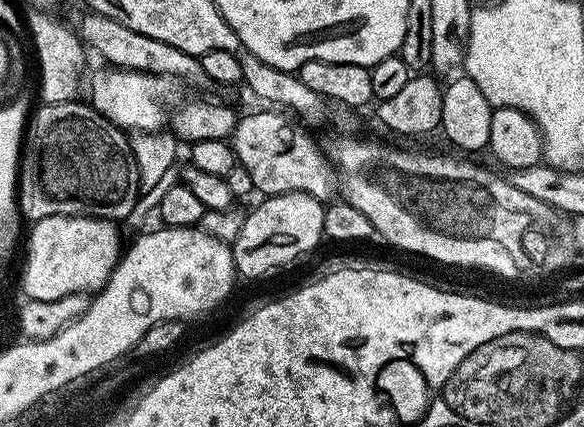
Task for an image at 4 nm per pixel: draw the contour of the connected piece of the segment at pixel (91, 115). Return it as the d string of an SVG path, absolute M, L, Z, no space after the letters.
M68 102L61 104L46 104L40 105L41 109L34 111L28 117L27 127L24 131L23 151L20 153L19 167L19 183L17 186L17 203L20 205L22 217L26 221L36 222L43 218L51 218L52 216L98 216L100 220L112 220L114 222L122 222L133 212L133 207L137 204L137 192L142 191L141 183L139 182L139 170L137 169L138 157L132 150L130 137L124 131L110 122L107 118L100 116L92 104L88 102Z

